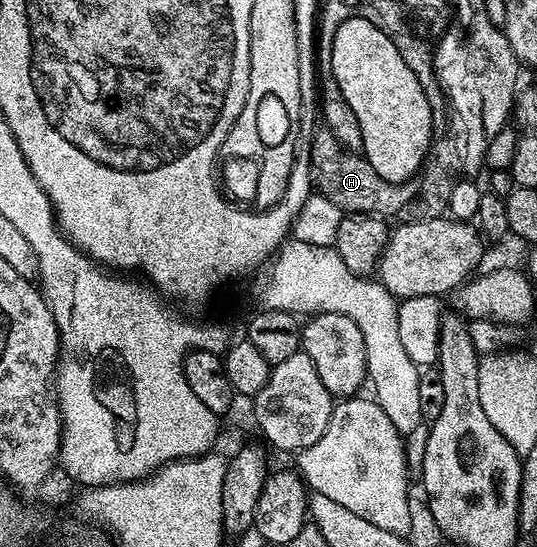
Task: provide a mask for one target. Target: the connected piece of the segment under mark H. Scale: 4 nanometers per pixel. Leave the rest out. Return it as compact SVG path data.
M324 125L317 127L311 137L307 161L311 164L312 184L318 194L329 197L348 214L372 214L376 217L396 216L405 204L415 201L420 187L417 177L401 183L385 181L362 154L333 147L334 135L329 128Z

